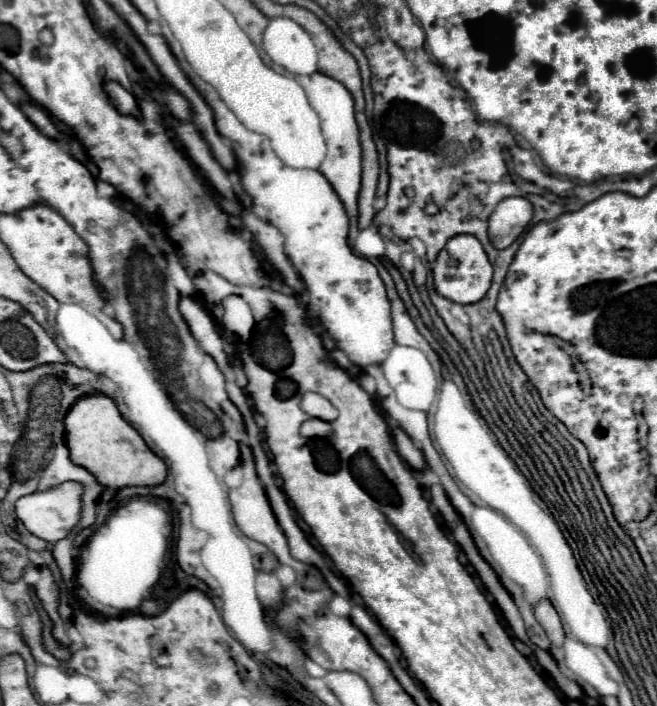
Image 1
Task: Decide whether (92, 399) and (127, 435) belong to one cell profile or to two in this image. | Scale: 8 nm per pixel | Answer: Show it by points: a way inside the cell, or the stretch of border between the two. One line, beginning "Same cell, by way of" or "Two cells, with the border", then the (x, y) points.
Same cell, by way of (107, 419)

